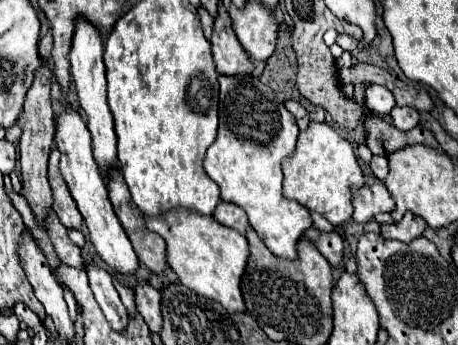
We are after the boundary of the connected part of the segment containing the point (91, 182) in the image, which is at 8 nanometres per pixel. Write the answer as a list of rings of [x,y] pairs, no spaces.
[[[67,110],[57,118],[57,134],[55,134],[55,142],[57,148],[61,152],[61,174],[71,190],[71,196],[77,202],[79,212],[83,214],[83,220],[89,228],[89,240],[95,246],[95,252],[119,274],[123,276],[135,276],[137,268],[139,268],[139,258],[123,230],[123,226],[119,224],[119,218],[113,212],[113,206],[107,198],[107,184],[105,178],[101,174],[101,170],[97,168],[93,154],[91,154],[91,134],[85,126],[85,122],[81,120],[81,116],[75,110]]]

